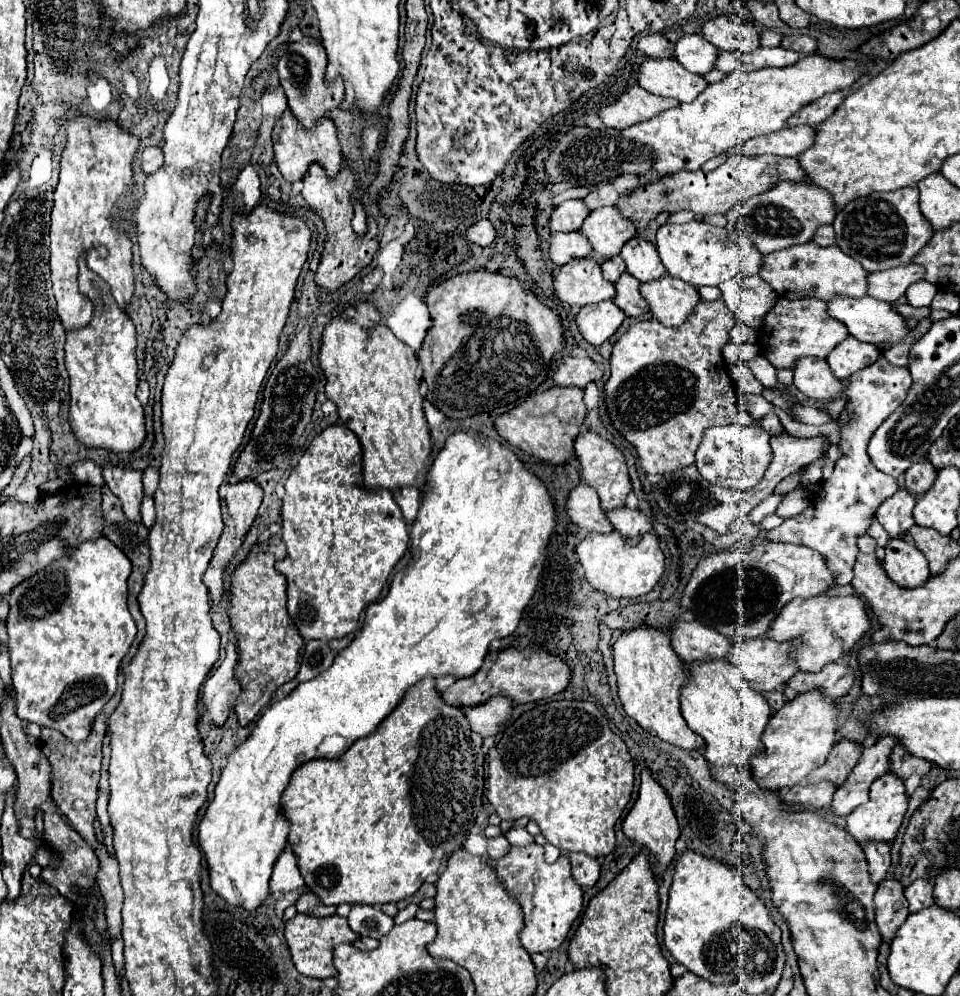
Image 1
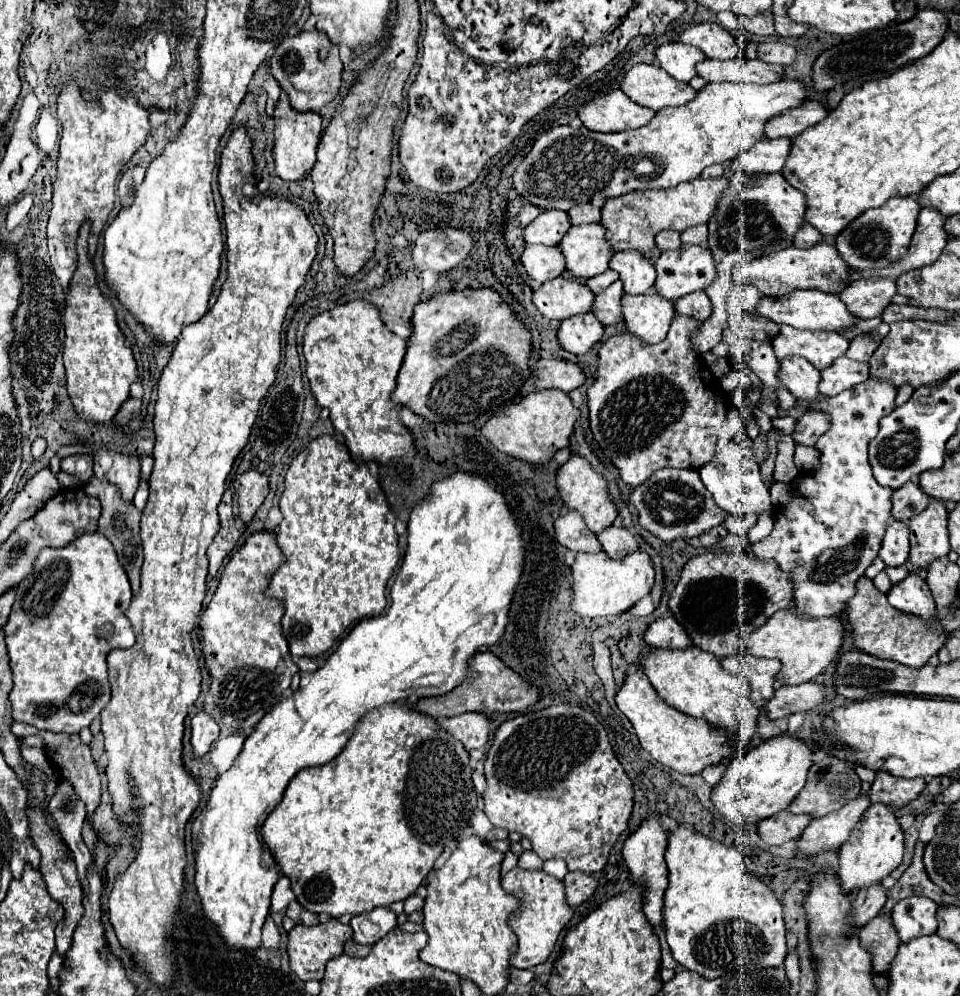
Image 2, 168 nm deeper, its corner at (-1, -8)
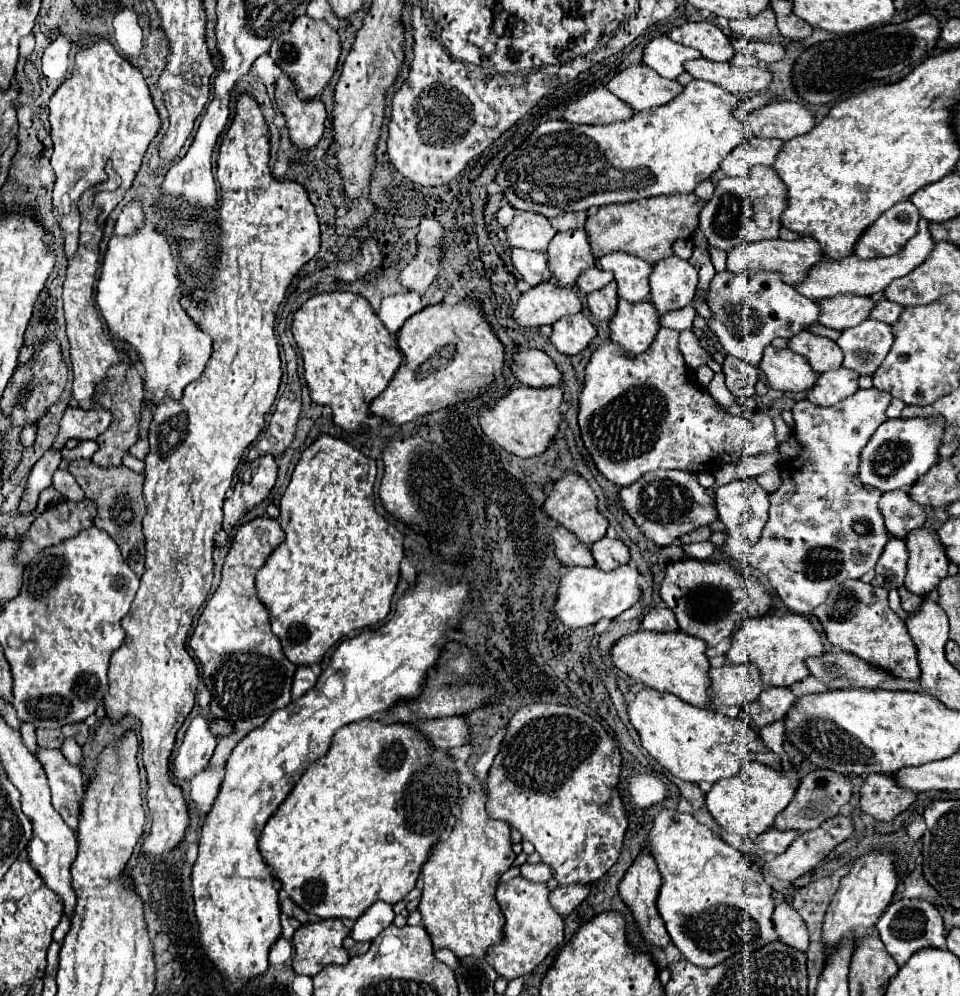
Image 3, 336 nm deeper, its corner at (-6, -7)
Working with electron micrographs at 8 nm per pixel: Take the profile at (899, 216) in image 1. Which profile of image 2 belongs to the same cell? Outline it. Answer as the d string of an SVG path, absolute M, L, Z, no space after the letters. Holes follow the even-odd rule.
M899 196L889 198L885 206L867 210L859 218L855 218L835 238L835 248L841 254L841 258L855 270L885 268L907 252L907 246L917 226L917 216L919 216L919 204L915 198L899 198Z

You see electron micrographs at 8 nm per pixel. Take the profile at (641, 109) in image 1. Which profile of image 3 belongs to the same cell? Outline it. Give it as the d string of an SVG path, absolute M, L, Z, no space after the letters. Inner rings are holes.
M598 87L578 101L570 103L564 113L564 119L576 125L608 125L632 117L634 109L626 107L626 103L606 87Z

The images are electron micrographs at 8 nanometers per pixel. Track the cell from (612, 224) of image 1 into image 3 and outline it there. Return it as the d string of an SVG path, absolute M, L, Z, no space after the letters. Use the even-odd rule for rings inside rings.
M586 229L556 233L546 253L560 285L574 287L582 271L596 267L596 257L592 255Z

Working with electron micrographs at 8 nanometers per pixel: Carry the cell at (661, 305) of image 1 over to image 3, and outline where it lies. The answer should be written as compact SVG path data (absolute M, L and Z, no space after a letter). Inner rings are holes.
M620 299L618 311L610 321L610 339L624 351L644 353L660 329L660 313L652 301L630 303Z

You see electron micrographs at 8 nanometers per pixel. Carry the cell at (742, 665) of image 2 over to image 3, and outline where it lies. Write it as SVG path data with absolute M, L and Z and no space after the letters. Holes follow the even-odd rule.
M722 665L710 671L710 679L716 695L714 705L746 707L756 701L766 687L756 665Z

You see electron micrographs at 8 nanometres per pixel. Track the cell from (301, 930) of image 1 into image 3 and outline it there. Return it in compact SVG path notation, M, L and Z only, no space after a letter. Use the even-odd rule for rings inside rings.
M322 919L296 929L292 937L294 971L314 977L330 963L348 963L350 957L342 945L346 935L350 935L350 929L338 919Z

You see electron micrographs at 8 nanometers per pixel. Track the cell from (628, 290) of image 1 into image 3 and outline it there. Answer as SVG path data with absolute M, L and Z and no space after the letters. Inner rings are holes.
M616 281L608 283L604 289L594 291L588 295L586 299L588 309L592 311L592 315L596 319L604 319L610 321L616 315L618 309L618 291L616 291Z

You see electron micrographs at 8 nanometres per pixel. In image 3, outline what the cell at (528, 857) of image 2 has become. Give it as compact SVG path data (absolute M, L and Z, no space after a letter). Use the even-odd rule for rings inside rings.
M524 863L522 867L522 877L526 877L526 879L530 879L530 881L548 881L548 879L552 879L554 877L554 871L546 865L546 863Z

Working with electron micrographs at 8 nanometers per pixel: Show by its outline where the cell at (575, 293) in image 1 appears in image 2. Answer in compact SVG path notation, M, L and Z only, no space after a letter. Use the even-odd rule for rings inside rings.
M553 278L543 282L537 290L533 290L531 302L543 314L545 320L565 320L575 314L591 312L593 292L571 278Z

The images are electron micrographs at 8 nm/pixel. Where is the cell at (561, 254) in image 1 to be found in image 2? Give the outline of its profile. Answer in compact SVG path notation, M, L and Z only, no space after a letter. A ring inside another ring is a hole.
M525 246L521 264L535 282L547 282L565 272L565 258L557 246Z

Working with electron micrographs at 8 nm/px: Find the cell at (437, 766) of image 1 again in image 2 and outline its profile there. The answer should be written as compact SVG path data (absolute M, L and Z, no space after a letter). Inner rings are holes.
M385 704L381 708L375 708L367 712L357 724L353 736L345 744L347 748L341 750L339 756L335 756L329 764L315 766L315 768L305 768L297 772L297 776L289 782L283 800L277 804L277 808L269 814L269 818L263 824L261 836L273 854L275 862L279 864L281 872L291 880L291 888L295 894L295 900L307 908L313 914L329 914L331 918L341 918L343 914L363 914L369 912L377 906L391 906L397 900L405 900L415 890L421 886L425 876L433 870L435 860L441 856L445 842L449 838L461 840L463 834L469 830L469 818L477 806L477 796L473 792L473 782L471 782L471 768L469 768L469 754L467 750L453 740L445 730L437 726L437 722L431 716L425 716L413 708L401 706L401 704Z

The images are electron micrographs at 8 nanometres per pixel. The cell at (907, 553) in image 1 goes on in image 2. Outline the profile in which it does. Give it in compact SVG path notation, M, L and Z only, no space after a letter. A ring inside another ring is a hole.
M911 572L901 584L893 586L891 592L887 594L887 598L889 598L889 604L895 606L897 610L911 614L927 624L931 624L931 620L937 614L929 586L915 572Z

